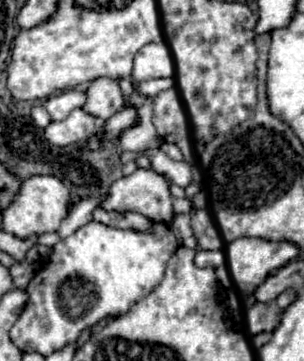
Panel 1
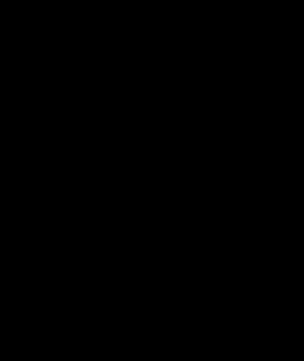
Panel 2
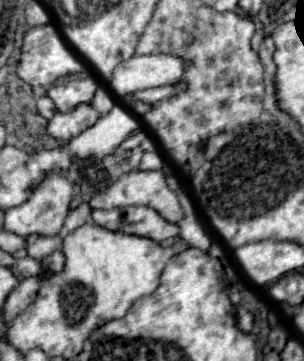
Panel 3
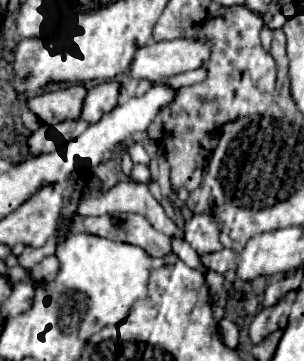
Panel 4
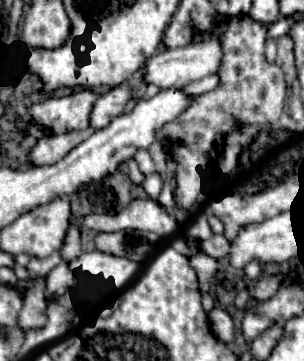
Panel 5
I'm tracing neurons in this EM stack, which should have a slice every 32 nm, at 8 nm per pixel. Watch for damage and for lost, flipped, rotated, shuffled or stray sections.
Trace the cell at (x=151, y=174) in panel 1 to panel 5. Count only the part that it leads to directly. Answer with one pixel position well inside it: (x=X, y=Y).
(x=144, y=216)

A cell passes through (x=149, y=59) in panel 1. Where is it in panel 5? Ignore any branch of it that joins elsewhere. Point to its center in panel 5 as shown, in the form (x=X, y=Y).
(x=177, y=68)

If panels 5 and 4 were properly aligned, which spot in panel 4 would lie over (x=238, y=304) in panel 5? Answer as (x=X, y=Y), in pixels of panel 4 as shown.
(x=245, y=313)

